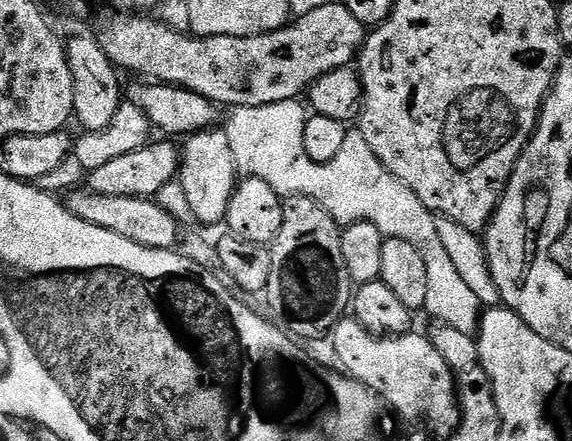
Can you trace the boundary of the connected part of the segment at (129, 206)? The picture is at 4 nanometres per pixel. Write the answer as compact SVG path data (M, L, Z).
M72 193L66 197L68 210L78 219L90 223L94 227L102 227L106 231L114 231L114 235L122 235L142 247L151 249L172 249L177 244L178 222L167 213L162 206L158 205L155 200L147 197L123 197L122 195L100 195L98 193Z

